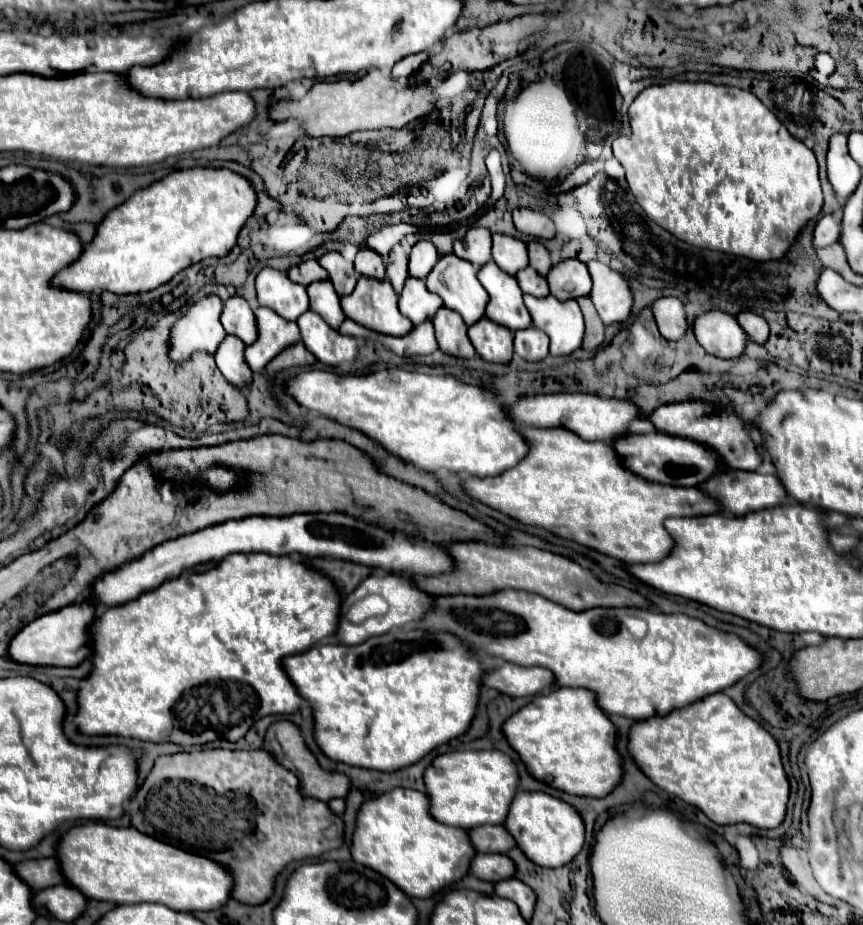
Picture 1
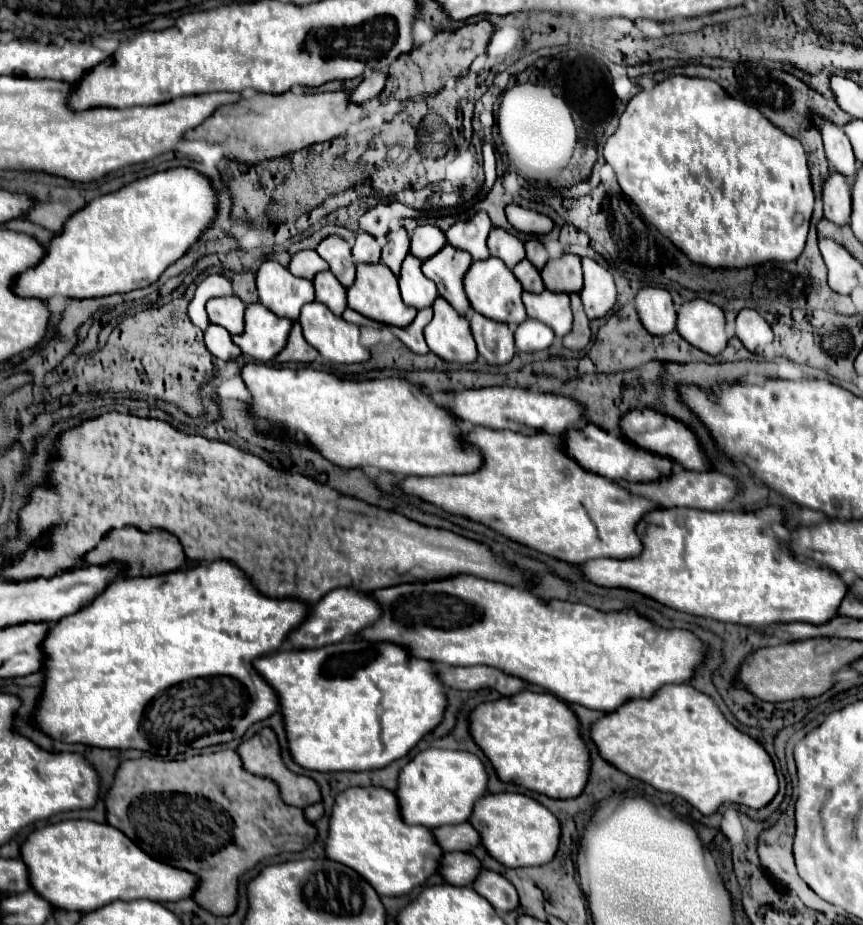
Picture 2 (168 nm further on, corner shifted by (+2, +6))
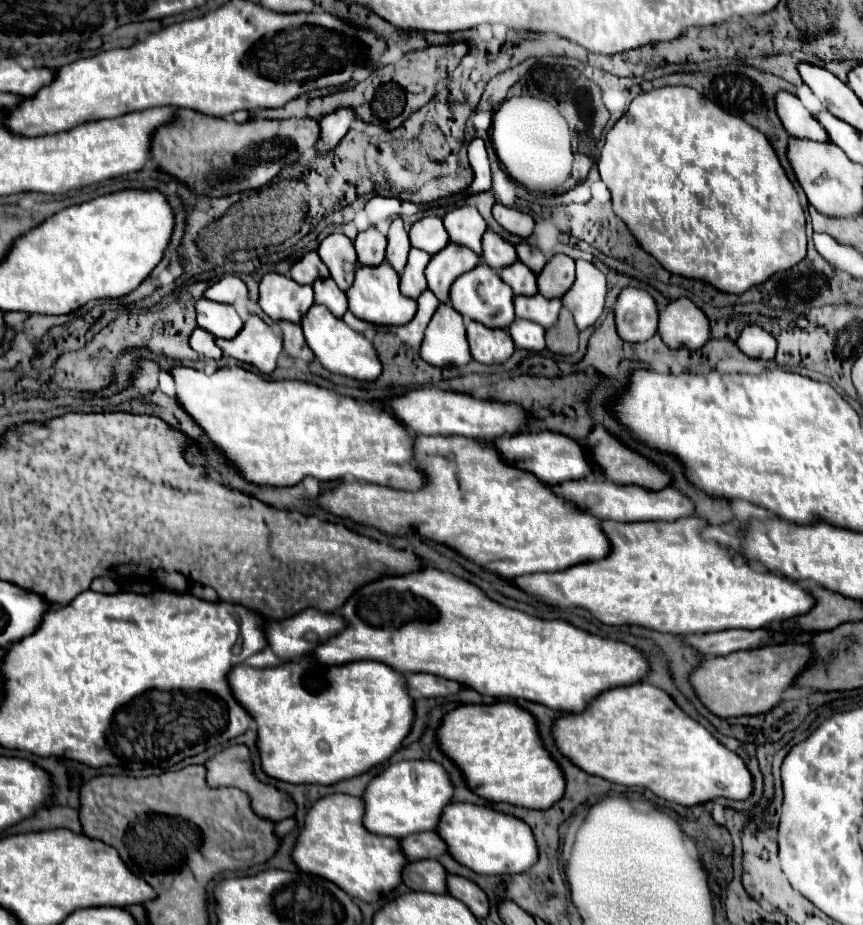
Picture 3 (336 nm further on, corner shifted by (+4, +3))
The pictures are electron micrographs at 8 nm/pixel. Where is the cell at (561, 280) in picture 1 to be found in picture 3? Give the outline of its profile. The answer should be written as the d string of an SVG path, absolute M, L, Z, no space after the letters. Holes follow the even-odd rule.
M554 255L538 275L538 291L548 299L562 299L576 279L576 265L566 255Z

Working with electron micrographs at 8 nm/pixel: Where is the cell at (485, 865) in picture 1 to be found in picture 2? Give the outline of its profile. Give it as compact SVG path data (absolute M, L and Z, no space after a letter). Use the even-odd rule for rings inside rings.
M448 852L438 866L438 874L442 876L442 880L454 886L470 886L480 870L480 862L466 852Z

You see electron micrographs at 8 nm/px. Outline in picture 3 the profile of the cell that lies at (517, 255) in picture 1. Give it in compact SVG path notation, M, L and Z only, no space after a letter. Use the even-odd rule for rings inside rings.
M486 231L484 239L482 239L482 249L484 249L484 263L488 263L494 269L502 269L508 267L510 263L518 261L516 249L512 243L504 241L498 233L494 231Z

